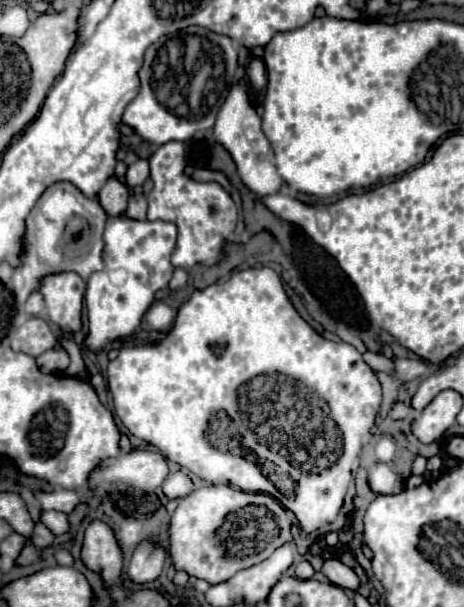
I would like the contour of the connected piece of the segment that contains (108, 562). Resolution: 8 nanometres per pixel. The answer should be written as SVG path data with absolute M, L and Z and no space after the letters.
M91 522L85 530L81 558L87 568L101 572L107 584L115 584L121 576L121 550L113 530L105 522Z

